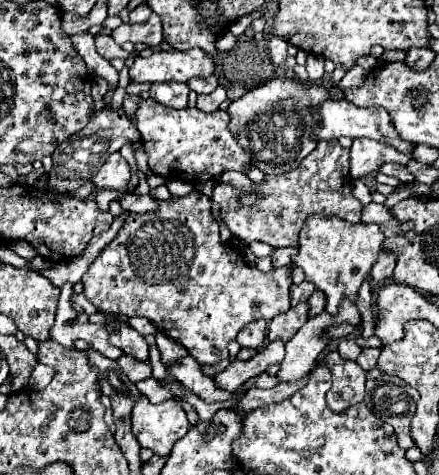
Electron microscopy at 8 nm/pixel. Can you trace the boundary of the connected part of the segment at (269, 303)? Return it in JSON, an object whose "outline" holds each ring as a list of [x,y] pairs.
{"outline":[[[197,190],[183,198],[159,202],[159,210],[155,212],[131,214],[115,240],[101,250],[81,280],[87,300],[95,304],[99,312],[145,316],[159,328],[159,332],[183,344],[199,364],[209,366],[229,358],[227,344],[235,340],[247,322],[271,320],[291,308],[289,270],[275,268],[265,274],[249,268],[237,250],[219,240],[219,224],[211,214],[211,200]]]}

